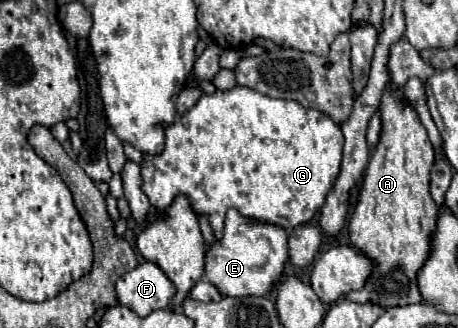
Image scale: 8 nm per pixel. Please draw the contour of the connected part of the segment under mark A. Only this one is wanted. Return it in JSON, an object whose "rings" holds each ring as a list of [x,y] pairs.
{"rings":[[[385,91],[379,109],[383,117],[383,133],[369,157],[361,193],[349,219],[349,241],[373,261],[373,271],[365,281],[365,287],[350,291],[347,299],[387,309],[423,301],[415,277],[431,255],[431,239],[439,207],[429,195],[429,173],[435,161],[435,151],[417,111],[401,99],[399,91]]]}

